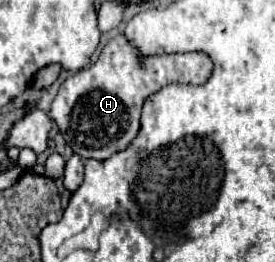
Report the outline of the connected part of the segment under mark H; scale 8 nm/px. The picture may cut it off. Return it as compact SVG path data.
M123 35L111 39L95 65L83 67L61 85L49 115L59 125L65 141L81 159L107 159L125 149L139 131L143 99L167 83L205 83L213 63L205 53L183 53L139 59Z

